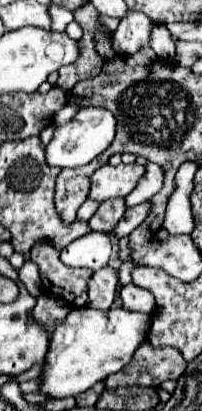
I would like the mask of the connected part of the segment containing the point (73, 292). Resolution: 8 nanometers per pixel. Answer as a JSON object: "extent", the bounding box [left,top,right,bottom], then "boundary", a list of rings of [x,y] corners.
{"extent":[30,242,92,304],"boundary":[[[38,242],[32,248],[30,258],[40,268],[44,292],[62,296],[68,304],[88,302],[88,280],[92,276],[92,270],[64,266],[58,258],[58,252],[54,246],[48,246],[48,242]]]}

